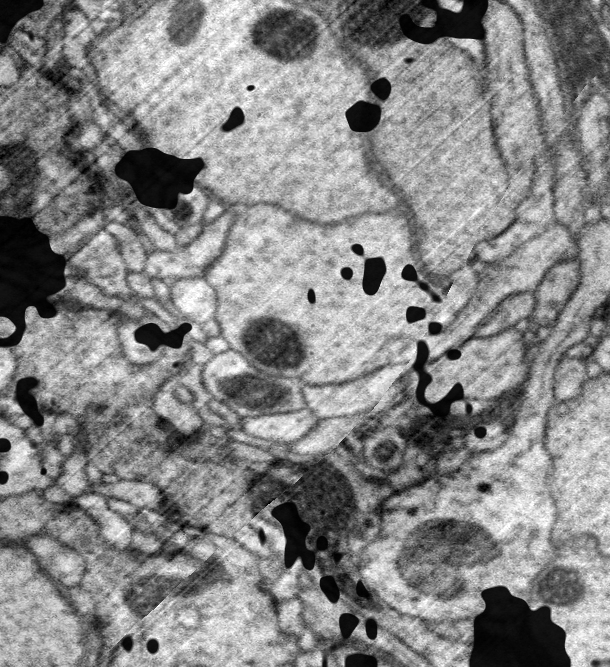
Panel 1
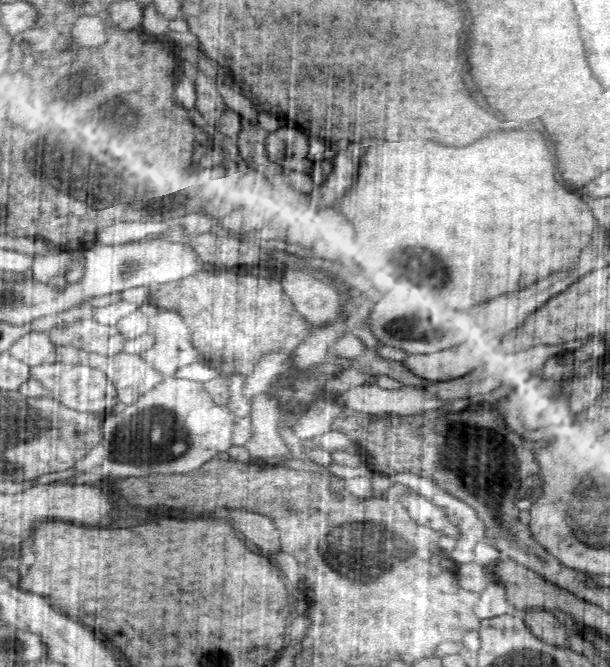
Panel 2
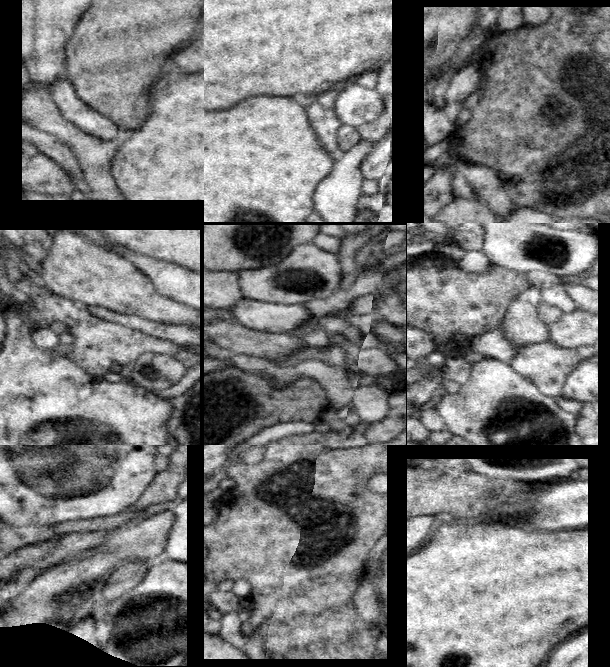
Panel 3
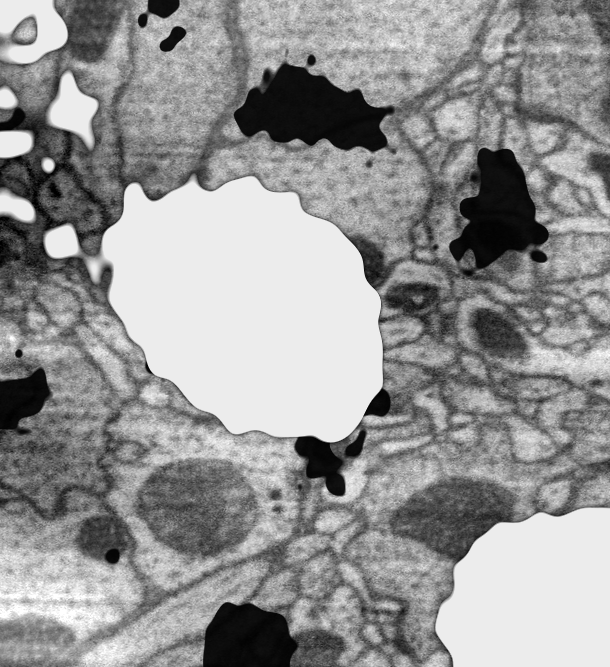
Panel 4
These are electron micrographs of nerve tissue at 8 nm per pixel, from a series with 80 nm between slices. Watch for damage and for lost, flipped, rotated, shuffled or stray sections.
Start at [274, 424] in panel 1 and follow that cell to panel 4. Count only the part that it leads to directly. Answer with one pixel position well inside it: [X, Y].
[389, 332]

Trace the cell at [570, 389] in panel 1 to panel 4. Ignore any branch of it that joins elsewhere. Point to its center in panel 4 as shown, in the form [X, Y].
[63, 309]

